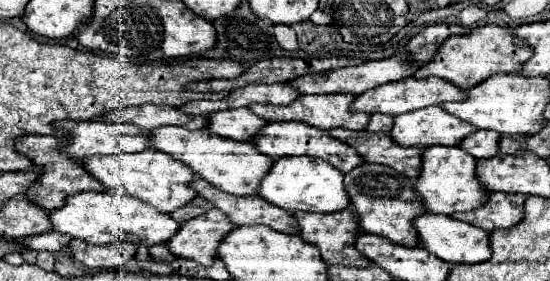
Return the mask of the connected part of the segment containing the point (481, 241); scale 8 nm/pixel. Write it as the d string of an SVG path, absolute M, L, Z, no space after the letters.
M423 213L417 219L413 219L413 227L417 231L419 245L447 263L481 263L481 261L487 261L491 257L489 233L481 231L479 227L473 227L469 223L457 221L449 215Z

